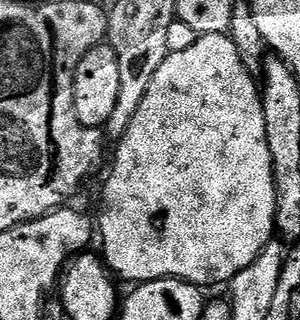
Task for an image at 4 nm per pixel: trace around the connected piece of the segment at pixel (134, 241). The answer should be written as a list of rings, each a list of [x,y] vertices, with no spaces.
[[[219,32],[200,36],[194,46],[187,50],[169,52],[166,62],[158,66],[154,74],[154,82],[150,82],[150,90],[146,90],[146,98],[142,98],[142,106],[138,106],[138,114],[130,122],[126,134],[119,137],[116,148],[116,161],[112,164],[112,173],[104,184],[104,209],[98,216],[98,240],[104,243],[103,259],[109,269],[121,281],[143,282],[146,280],[185,280],[188,284],[205,286],[204,284],[227,285],[273,239],[276,232],[276,171],[272,168],[272,155],[268,145],[266,130],[266,114],[264,113],[264,97],[257,77],[248,72],[243,65],[242,57],[235,46],[231,35]]]

